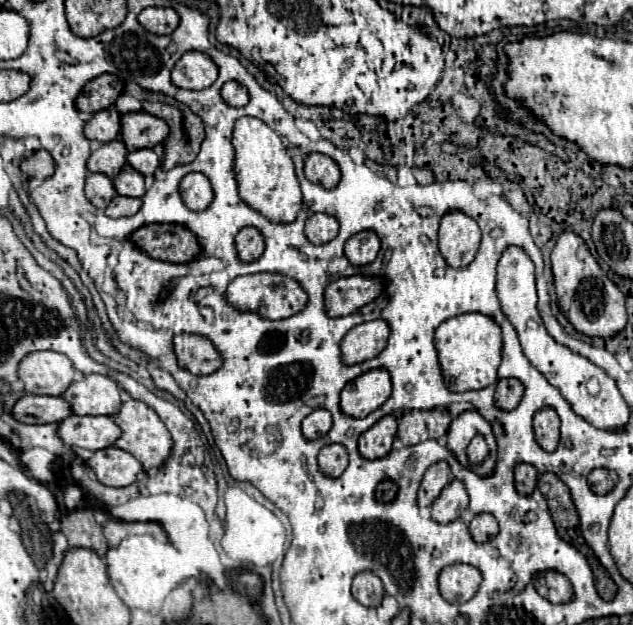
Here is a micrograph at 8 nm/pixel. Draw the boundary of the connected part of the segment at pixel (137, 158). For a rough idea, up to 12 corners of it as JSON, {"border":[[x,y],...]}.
{"border":[[137,149],[127,163],[143,175],[153,175],[161,159],[153,149]]}

